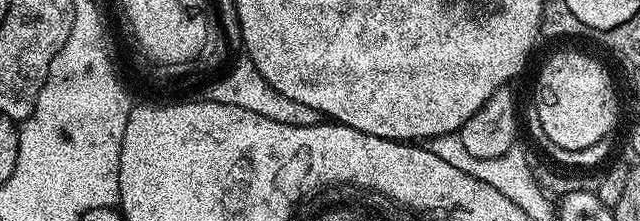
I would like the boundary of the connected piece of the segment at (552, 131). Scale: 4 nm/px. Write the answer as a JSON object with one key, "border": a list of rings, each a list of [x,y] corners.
{"border":[[[564,52],[560,56],[552,54],[546,58],[538,83],[534,86],[532,109],[540,116],[540,124],[552,146],[562,149],[584,149],[607,137],[609,130],[618,122],[618,94],[614,91],[615,79],[594,66],[592,60],[580,58],[576,52]]]}

